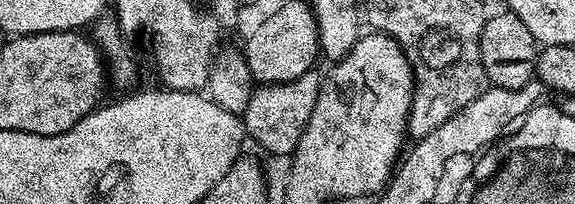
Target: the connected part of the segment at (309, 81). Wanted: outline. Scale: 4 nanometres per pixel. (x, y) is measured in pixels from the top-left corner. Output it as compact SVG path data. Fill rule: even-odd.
M314 70L307 74L299 74L299 78L291 82L254 87L251 102L247 102L247 110L243 117L246 137L250 141L254 140L263 151L270 152L273 156L292 157L299 138L305 132L307 122L311 122L315 102L321 93L323 76L319 72Z

